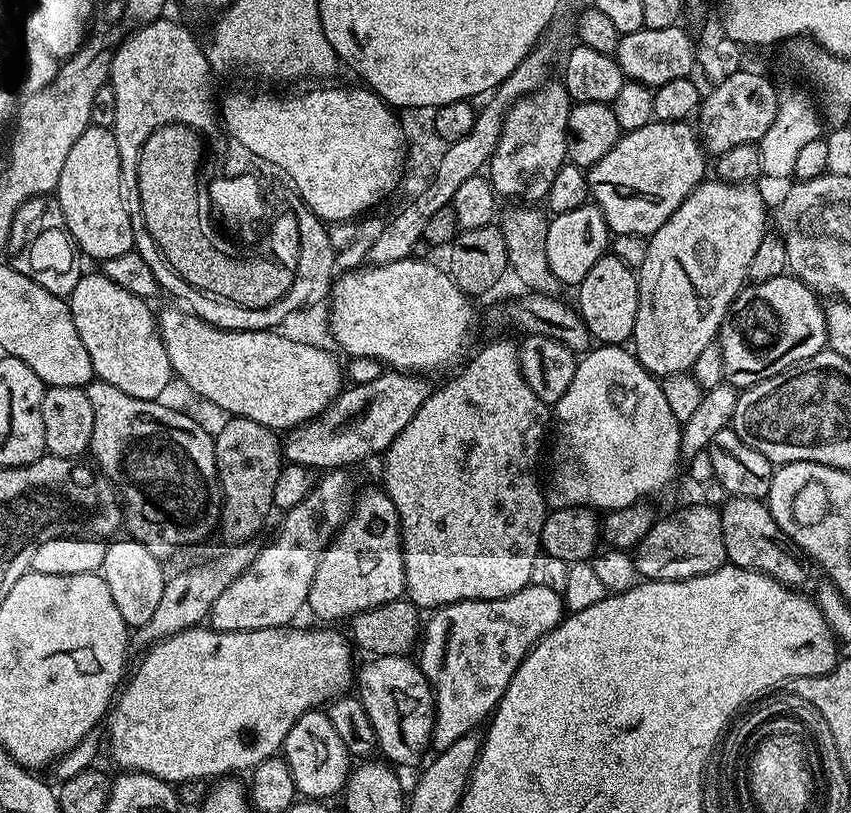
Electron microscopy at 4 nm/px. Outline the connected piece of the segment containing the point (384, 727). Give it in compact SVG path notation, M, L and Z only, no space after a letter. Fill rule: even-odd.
M378 656L369 661L369 664L358 672L358 695L370 718L370 726L374 726L379 751L384 751L383 759L396 766L416 764L420 759L423 761L424 751L429 751L432 742L432 727L436 721L436 699L432 697L432 687L428 685L428 679L413 661L411 664L408 656Z

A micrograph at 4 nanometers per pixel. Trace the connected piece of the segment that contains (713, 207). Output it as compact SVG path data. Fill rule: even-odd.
M710 178L701 181L699 186L683 200L678 210L655 231L655 234L649 237L646 259L636 272L637 284L639 286L639 298L638 314L635 315L632 348L639 363L653 376L663 378L672 373L689 371L693 367L698 356L702 354L702 350L715 341L720 330L721 322L723 322L733 301L736 300L737 294L745 287L748 280L750 261L754 258L755 251L758 250L759 243L762 242L762 238L768 230L768 228L766 228L766 206L764 204L764 198L756 186L757 185L751 183L726 183L718 178Z

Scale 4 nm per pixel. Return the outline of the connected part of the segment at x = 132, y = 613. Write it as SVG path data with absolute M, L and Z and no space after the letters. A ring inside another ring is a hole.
M116 538L108 544L106 558L102 558L100 575L103 576L106 586L110 586L110 594L122 618L129 629L135 630L143 626L154 615L158 602L161 601L166 573L161 557L155 556L150 549L142 546L142 542L131 538Z

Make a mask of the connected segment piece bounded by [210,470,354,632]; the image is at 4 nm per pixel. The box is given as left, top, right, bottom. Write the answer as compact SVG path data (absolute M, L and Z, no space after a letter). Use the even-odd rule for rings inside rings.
M328 470L324 476L312 485L312 492L306 494L298 506L287 509L276 528L276 537L265 548L257 551L253 564L244 572L238 574L230 586L222 591L221 596L212 606L210 624L219 632L245 632L246 630L266 630L267 628L282 628L293 623L292 620L301 611L305 611L310 586L314 582L314 574L318 570L318 562L327 550L333 536L340 531L354 503L352 480L344 470Z

